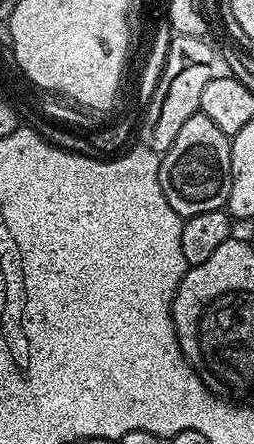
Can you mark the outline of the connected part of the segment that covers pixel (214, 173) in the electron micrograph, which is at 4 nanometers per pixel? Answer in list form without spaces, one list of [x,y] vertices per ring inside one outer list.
[[[197,112],[182,124],[174,144],[160,159],[160,183],[162,192],[180,217],[198,216],[198,212],[214,212],[225,209],[230,196],[230,135],[222,132],[210,116]]]

